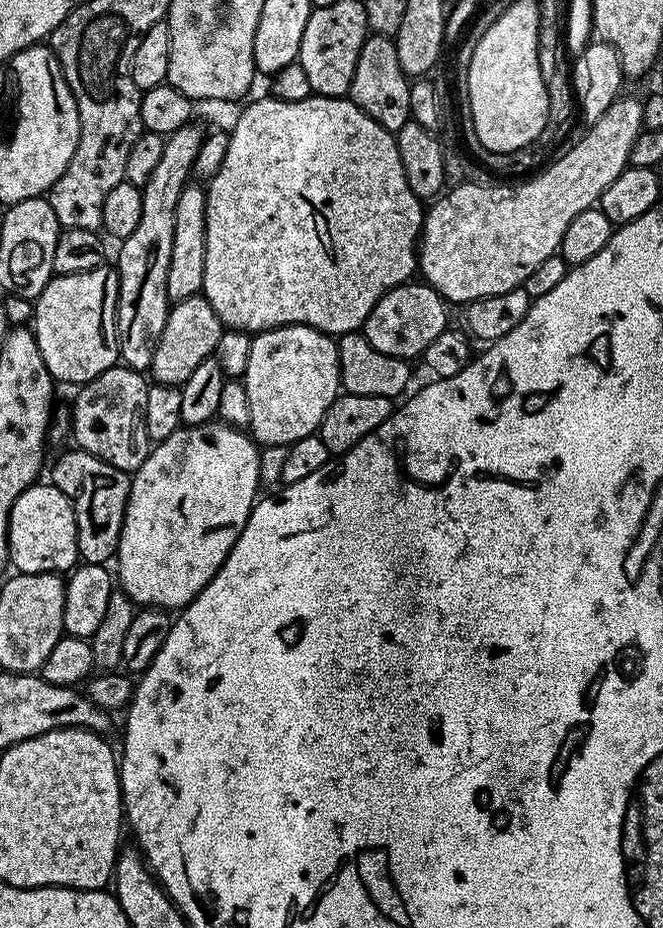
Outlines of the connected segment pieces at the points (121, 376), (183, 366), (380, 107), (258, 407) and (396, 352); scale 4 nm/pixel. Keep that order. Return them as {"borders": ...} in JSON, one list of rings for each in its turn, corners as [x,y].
{"borders":[[[[117,366],[98,374],[91,382],[83,385],[72,404],[70,436],[76,439],[75,447],[89,452],[102,462],[118,470],[135,474],[146,462],[150,441],[146,430],[146,398],[149,381],[145,373],[127,366]]],[[[203,294],[175,301],[168,309],[168,321],[156,343],[150,369],[151,379],[157,384],[183,386],[186,378],[198,370],[200,363],[215,353],[221,331],[218,314]]],[[[368,38],[361,50],[360,58],[354,70],[350,98],[366,115],[372,116],[376,123],[382,125],[387,132],[403,132],[405,126],[410,123],[412,107],[410,106],[410,80],[404,75],[402,66],[398,62],[398,50],[395,39],[392,38]]],[[[281,324],[269,327],[252,336],[250,358],[242,377],[246,398],[250,402],[250,418],[246,425],[257,445],[287,446],[307,436],[315,436],[320,431],[326,410],[341,395],[340,349],[337,341],[329,333],[319,332],[308,324]]],[[[409,282],[391,288],[370,310],[362,331],[374,350],[387,356],[397,356],[400,360],[411,361],[412,356],[423,357],[427,347],[449,327],[444,297],[427,283],[416,283]]]]}

